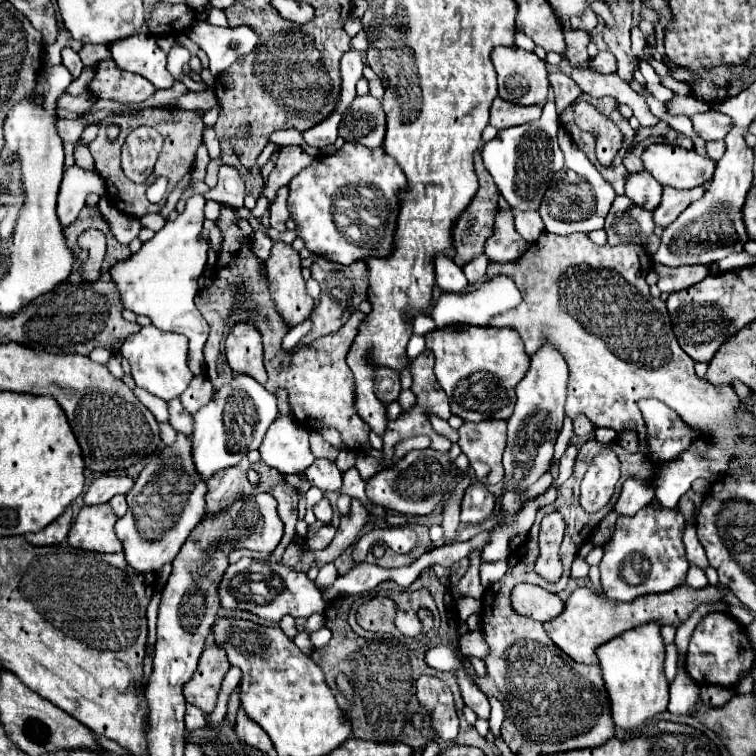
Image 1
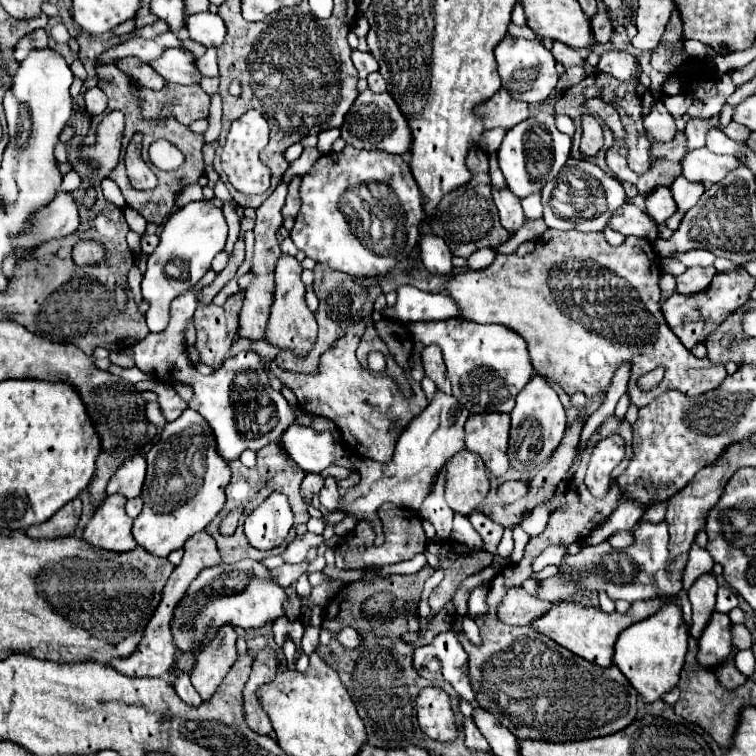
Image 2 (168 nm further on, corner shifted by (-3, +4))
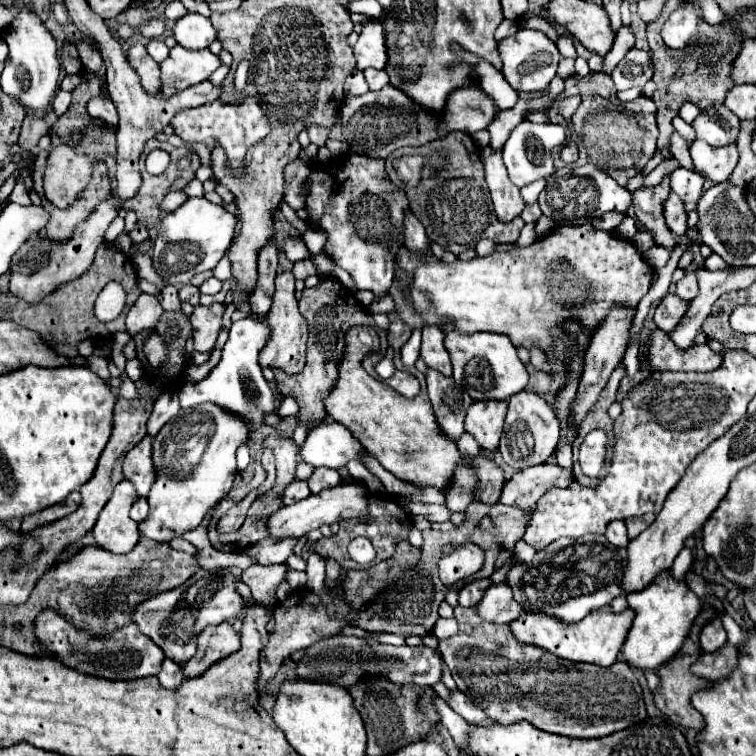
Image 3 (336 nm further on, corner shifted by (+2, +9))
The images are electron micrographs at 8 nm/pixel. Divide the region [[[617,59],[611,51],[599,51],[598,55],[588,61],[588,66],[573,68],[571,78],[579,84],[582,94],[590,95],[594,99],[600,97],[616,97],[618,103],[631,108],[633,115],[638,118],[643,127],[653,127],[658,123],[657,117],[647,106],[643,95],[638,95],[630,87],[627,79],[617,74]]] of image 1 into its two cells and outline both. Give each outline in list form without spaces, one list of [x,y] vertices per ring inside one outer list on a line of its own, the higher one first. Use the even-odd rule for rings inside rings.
[[[599,51],[598,55],[588,61],[588,68],[600,74],[613,74],[617,72],[617,59],[611,51]]]
[[[583,66],[582,68],[573,68],[571,78],[579,84],[582,94],[590,95],[594,99],[606,95],[616,97],[618,103],[633,110],[633,115],[638,118],[639,124],[643,127],[653,127],[658,123],[657,117],[654,117],[647,106],[644,96],[633,91],[629,81],[620,78],[616,73],[600,74],[588,66]]]

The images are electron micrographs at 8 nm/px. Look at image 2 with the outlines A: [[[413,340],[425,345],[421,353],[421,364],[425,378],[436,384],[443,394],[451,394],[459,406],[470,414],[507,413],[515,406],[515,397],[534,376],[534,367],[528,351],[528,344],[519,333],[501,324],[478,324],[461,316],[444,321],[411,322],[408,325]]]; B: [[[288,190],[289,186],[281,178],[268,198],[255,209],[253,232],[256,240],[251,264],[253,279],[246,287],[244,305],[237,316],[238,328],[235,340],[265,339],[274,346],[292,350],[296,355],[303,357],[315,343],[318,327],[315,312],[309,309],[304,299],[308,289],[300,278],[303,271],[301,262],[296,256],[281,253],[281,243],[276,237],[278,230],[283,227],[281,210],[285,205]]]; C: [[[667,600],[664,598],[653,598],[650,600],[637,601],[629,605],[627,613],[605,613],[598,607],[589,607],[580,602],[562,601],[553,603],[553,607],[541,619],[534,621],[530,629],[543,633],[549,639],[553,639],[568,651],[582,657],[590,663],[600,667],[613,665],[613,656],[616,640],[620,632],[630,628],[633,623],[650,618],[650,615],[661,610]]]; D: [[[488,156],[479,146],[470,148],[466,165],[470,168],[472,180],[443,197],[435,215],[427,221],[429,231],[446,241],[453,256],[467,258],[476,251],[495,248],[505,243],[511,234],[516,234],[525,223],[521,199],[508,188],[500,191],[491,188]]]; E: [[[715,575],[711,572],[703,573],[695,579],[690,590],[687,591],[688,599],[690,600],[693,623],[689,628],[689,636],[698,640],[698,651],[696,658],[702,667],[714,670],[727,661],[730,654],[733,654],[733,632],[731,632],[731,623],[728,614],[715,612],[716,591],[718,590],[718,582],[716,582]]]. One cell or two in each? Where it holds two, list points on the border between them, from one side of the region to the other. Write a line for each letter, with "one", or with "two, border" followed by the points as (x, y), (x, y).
A: two, border (425, 346), (434, 343), (441, 351), (451, 393)
B: two, border (281, 253), (276, 259), (273, 270), (272, 301), (264, 338)
C: one
D: two, border (493, 190), (492, 200), (496, 207), (499, 223), (510, 234)
E: two, border (714, 612), (709, 617), (698, 640)

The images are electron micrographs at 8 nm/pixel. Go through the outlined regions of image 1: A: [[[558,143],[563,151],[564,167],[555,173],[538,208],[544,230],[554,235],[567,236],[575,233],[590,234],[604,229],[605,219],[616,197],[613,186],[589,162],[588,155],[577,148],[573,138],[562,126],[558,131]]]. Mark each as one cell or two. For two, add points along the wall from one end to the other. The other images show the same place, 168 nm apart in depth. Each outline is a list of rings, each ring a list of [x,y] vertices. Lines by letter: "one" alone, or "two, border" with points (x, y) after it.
A: one

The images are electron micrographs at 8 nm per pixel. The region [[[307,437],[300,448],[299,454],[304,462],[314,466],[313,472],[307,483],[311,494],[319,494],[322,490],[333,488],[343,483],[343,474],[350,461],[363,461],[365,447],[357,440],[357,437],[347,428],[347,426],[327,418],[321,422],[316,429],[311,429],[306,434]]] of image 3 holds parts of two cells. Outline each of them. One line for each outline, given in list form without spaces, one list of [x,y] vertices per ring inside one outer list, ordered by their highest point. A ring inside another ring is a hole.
[[[327,418],[306,435],[299,454],[311,466],[343,472],[350,461],[363,461],[365,447],[347,426],[336,420]]]
[[[314,467],[311,476],[306,480],[311,494],[319,494],[322,490],[343,483],[343,474],[338,470],[327,467]]]

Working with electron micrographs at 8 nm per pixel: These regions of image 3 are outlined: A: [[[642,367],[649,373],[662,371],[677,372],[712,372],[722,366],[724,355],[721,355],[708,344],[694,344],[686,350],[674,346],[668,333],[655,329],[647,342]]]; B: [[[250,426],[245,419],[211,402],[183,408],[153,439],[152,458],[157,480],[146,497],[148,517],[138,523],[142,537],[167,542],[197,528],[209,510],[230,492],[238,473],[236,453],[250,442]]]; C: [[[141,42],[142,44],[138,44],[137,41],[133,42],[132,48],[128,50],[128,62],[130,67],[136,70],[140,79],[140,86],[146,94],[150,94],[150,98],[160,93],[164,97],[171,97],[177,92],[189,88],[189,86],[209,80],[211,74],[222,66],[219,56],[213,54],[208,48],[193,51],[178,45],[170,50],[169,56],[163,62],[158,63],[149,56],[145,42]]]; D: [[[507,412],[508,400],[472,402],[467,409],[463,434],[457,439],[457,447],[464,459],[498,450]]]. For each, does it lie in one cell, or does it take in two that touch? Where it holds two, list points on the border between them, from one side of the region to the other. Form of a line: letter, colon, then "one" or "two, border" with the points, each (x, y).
A: one
B: one
C: two, border (160, 63), (159, 78), (160, 92)
D: two, border (464, 431), (467, 431), (472, 436), (483, 451)

